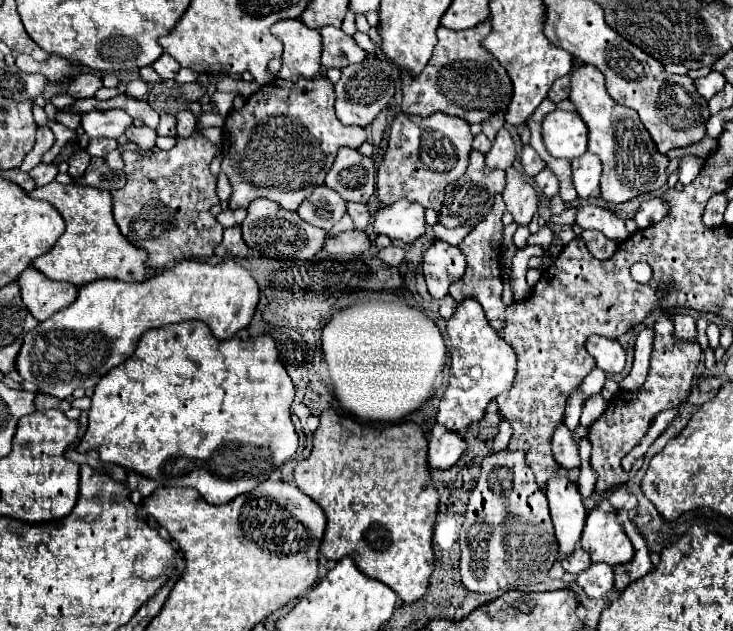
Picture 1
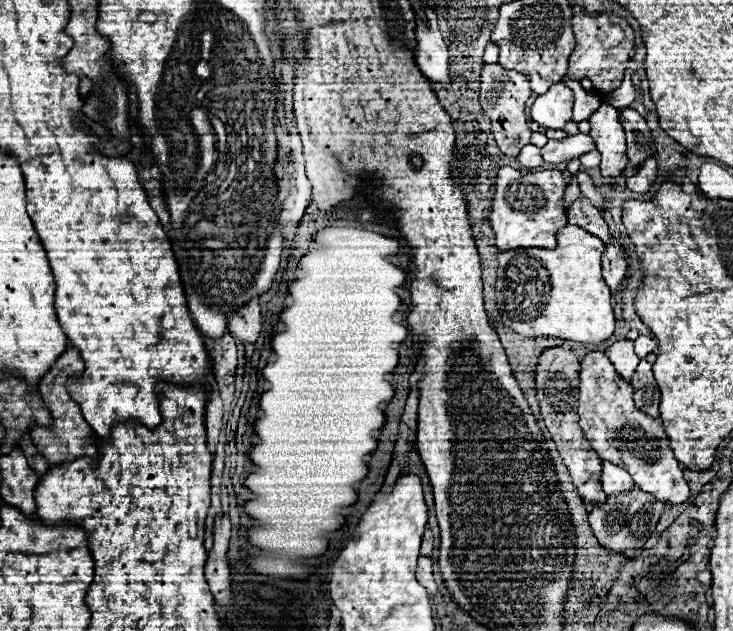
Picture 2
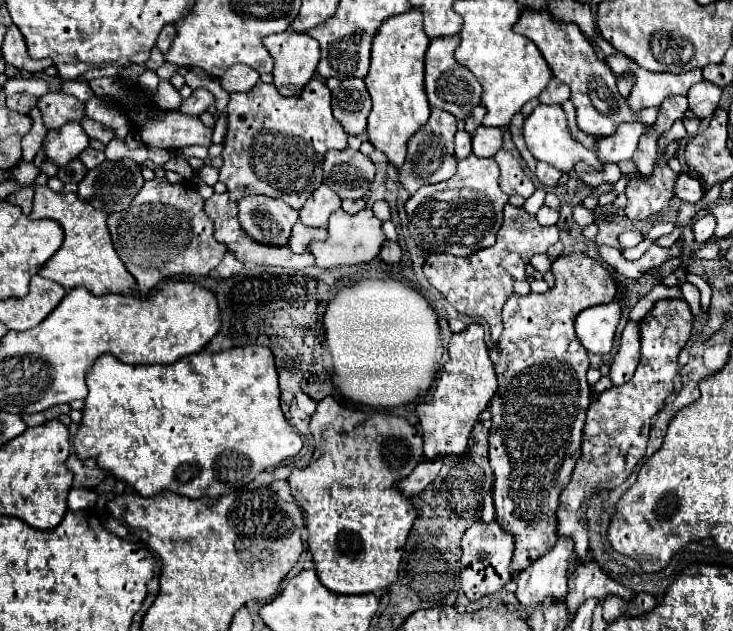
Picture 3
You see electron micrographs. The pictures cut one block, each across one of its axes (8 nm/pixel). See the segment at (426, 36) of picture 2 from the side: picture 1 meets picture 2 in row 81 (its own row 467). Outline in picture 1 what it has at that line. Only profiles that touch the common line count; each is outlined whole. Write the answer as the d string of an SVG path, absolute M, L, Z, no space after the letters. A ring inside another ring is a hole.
M436 424L432 428L430 444L428 444L428 466L432 470L448 470L452 464L458 462L462 452L466 450L466 442L460 434L446 430L444 426Z

